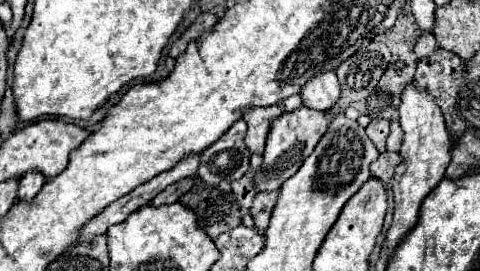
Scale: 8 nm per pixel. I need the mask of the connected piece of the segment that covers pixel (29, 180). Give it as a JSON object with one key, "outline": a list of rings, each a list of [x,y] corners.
{"outline":[[[25,174],[23,178],[19,178],[17,202],[31,202],[43,184],[45,184],[45,178],[41,174]]]}

